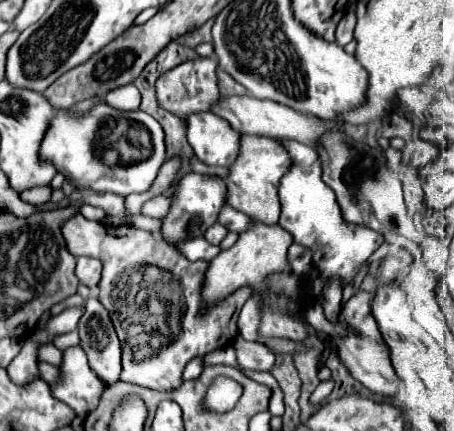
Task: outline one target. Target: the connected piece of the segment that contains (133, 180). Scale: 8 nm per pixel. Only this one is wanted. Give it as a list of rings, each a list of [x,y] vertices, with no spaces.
[[[99,103],[97,107],[93,107],[93,111],[87,117],[71,117],[65,111],[57,111],[55,119],[49,125],[49,131],[45,133],[45,139],[41,143],[41,157],[55,163],[57,171],[63,173],[75,187],[81,189],[93,189],[97,193],[117,193],[121,197],[127,197],[129,193],[143,193],[151,187],[151,183],[155,181],[161,165],[167,159],[167,147],[165,147],[165,131],[163,127],[147,113],[143,111],[129,111],[123,113],[123,119],[133,121],[133,123],[141,123],[149,135],[151,135],[151,155],[143,161],[135,161],[129,165],[123,163],[115,163],[115,165],[107,165],[105,159],[97,153],[97,139],[99,139],[99,131],[105,127],[105,123],[109,119],[121,119],[121,111]]]

